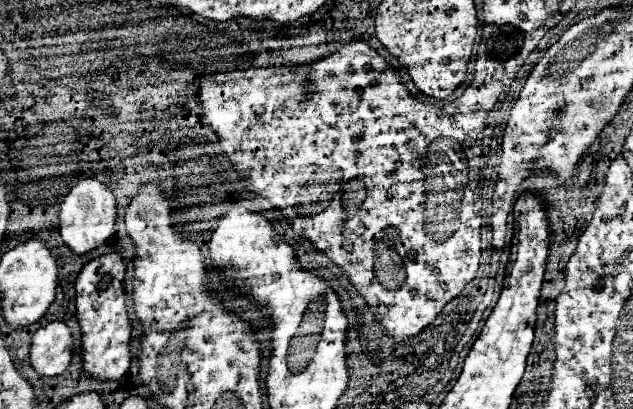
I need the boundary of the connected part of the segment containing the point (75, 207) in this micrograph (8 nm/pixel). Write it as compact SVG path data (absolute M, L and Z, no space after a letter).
M84 177L76 187L70 189L62 203L60 211L60 235L64 239L64 245L74 255L86 255L106 243L114 235L114 223L116 223L116 201L112 191L100 183L94 177Z

